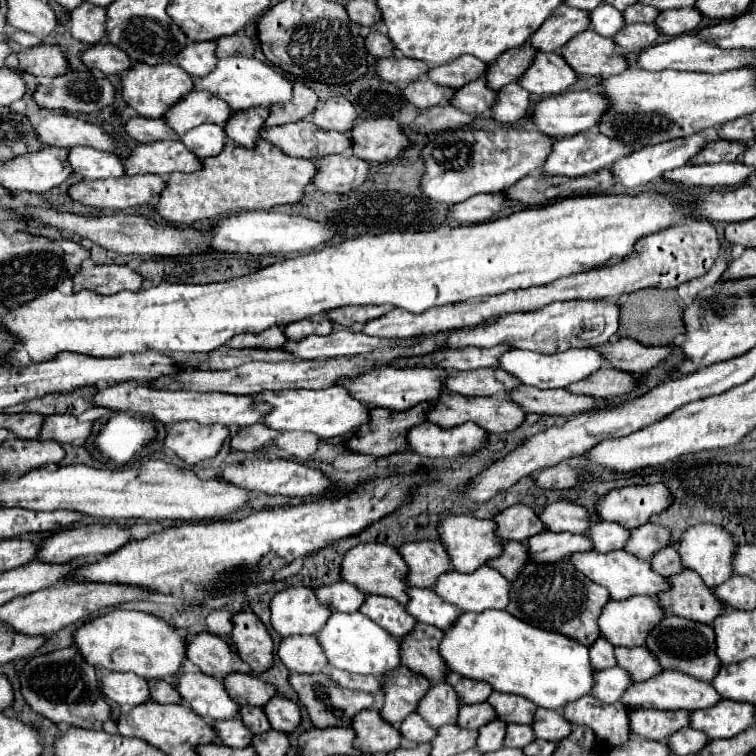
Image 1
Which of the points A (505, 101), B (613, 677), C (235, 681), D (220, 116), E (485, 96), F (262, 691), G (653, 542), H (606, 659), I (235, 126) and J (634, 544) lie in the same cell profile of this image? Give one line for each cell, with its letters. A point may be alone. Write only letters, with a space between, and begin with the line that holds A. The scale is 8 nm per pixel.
A
B
C F
D
E
G J
H
I

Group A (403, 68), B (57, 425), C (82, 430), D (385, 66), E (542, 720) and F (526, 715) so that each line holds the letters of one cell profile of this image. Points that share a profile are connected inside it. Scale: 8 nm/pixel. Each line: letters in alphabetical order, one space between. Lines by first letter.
A D
B C
E
F

